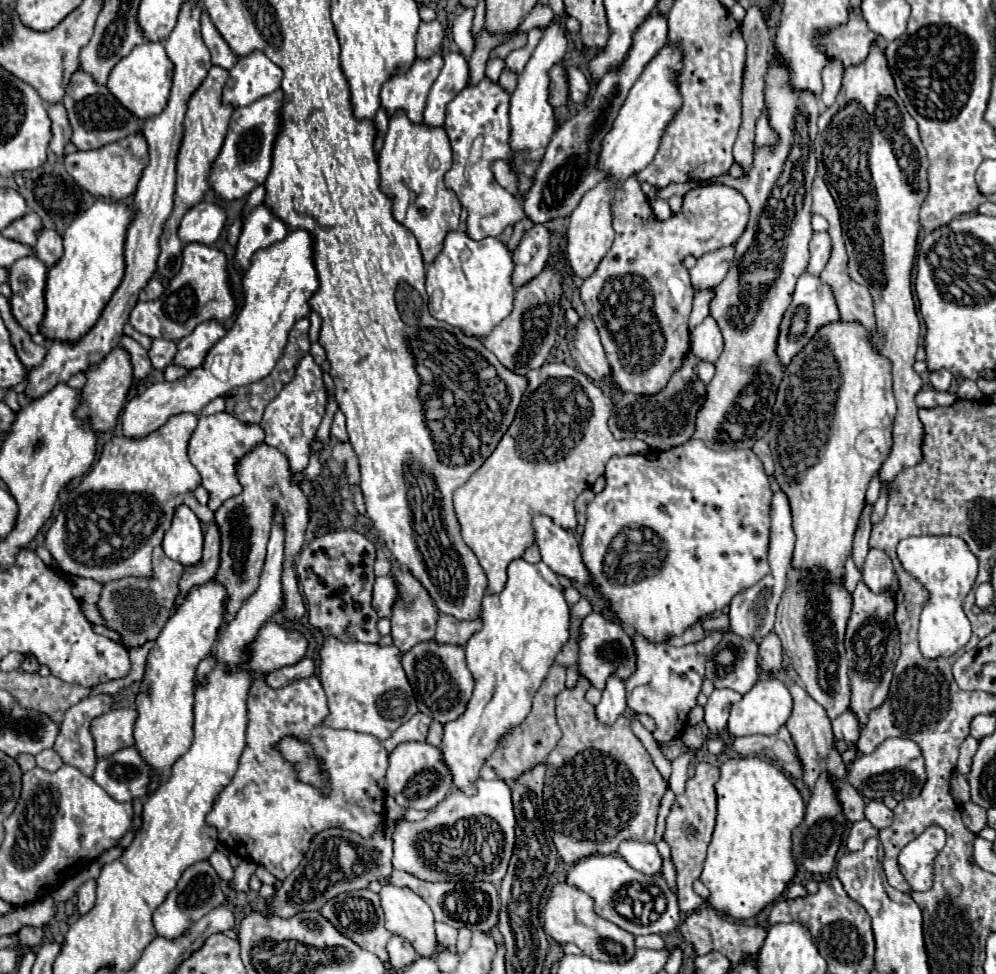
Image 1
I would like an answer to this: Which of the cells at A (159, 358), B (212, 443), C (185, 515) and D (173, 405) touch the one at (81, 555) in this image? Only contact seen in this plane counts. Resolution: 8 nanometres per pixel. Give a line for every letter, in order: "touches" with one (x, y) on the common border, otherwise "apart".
A: apart
B: touches (188, 455)
C: touches (173, 517)
D: touches (160, 425)

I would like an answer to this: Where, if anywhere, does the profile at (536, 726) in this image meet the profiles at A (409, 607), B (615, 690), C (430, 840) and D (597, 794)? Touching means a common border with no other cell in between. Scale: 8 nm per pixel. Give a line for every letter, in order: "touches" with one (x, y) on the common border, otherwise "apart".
A: apart
B: apart
C: touches (503, 779)
D: touches (557, 723)

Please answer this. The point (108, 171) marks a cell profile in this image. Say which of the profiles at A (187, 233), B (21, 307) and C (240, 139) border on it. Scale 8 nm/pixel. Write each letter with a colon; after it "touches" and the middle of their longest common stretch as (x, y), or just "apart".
A: apart
B: apart
C: apart

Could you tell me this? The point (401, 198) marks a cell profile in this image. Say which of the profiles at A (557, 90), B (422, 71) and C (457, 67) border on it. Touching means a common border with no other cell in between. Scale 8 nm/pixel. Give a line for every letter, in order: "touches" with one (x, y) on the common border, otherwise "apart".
A: apart
B: touches (406, 115)
C: touches (430, 125)

